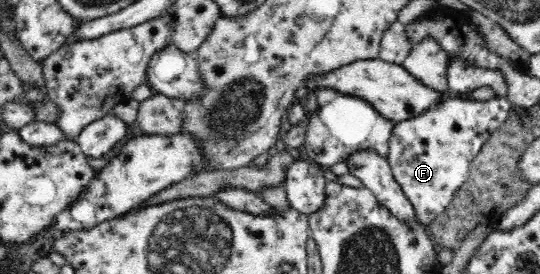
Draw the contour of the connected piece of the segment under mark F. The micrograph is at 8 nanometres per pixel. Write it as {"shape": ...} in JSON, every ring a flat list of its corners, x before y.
{"shape":[[496,96,488,101,467,97,443,99,422,115,396,123,387,162,423,225,426,226,450,205,455,191,469,179,472,159,492,131,506,121,513,107,507,97]]}

